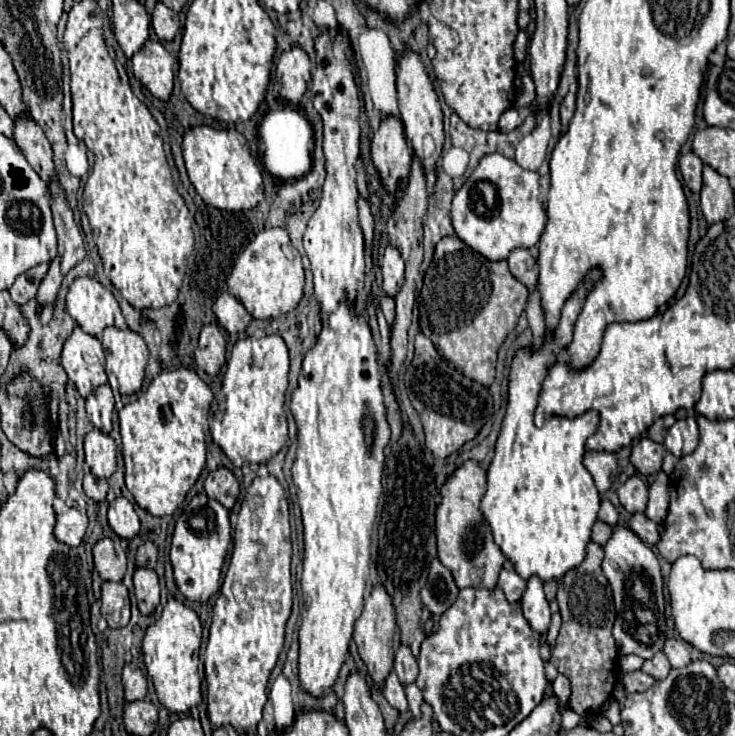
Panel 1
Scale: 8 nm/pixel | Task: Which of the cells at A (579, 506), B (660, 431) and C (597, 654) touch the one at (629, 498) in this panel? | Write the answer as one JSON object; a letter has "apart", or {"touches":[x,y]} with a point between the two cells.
{"A":"apart","B":"apart","C":"apart"}

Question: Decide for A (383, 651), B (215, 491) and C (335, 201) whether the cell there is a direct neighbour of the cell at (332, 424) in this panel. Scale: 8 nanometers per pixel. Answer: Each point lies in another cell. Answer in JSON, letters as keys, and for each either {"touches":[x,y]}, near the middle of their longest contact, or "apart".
{"A":{"touches":[359,616]},"B":"apart","C":{"touches":[337,308]}}

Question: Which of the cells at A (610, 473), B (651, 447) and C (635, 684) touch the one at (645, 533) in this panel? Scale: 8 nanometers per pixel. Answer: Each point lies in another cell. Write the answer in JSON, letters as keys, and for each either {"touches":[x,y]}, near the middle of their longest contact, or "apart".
{"A":"apart","B":"apart","C":"apart"}

